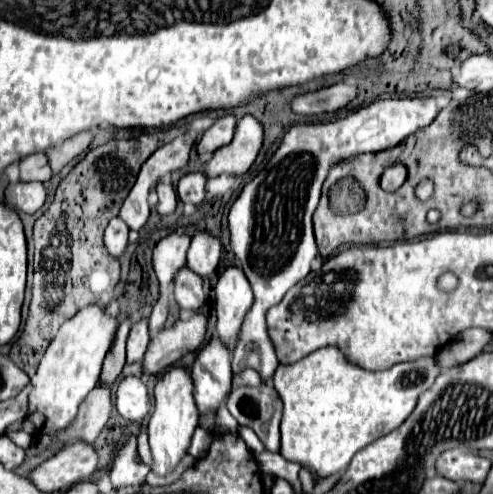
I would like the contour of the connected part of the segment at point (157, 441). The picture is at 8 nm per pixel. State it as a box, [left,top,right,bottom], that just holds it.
[147,367,199,475]

